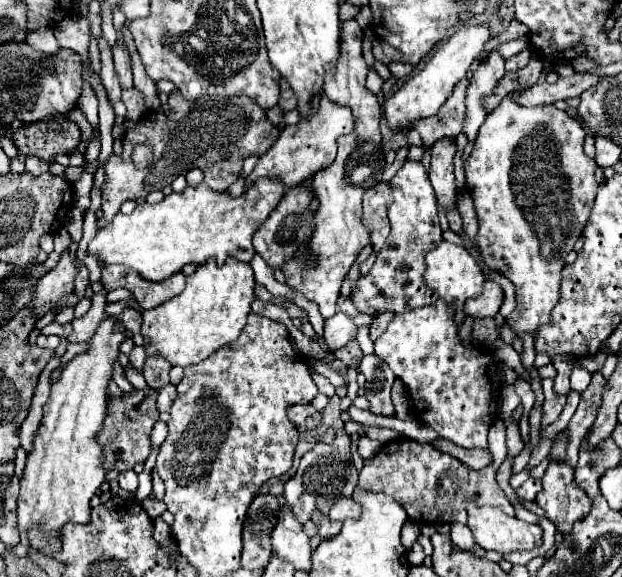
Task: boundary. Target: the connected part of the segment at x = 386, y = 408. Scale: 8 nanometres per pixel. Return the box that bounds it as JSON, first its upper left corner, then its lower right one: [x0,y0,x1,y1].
[360,356,394,416]

